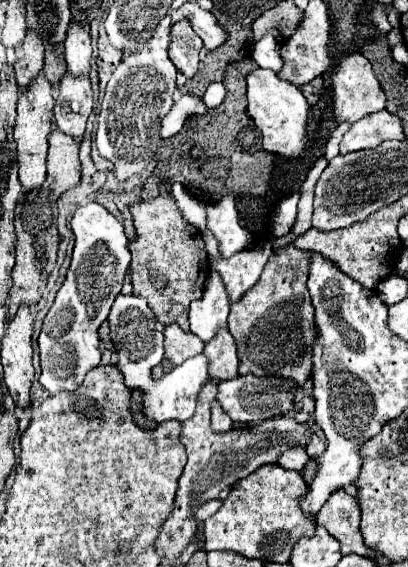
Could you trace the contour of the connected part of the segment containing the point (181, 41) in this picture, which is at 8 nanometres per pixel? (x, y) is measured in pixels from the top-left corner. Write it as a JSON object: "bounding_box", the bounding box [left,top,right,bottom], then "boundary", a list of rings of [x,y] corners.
{"bounding_box":[169,20,203,78],"boundary":[[[181,20],[171,28],[169,58],[187,78],[193,78],[199,70],[199,50],[203,42],[189,26],[189,20]]]}

